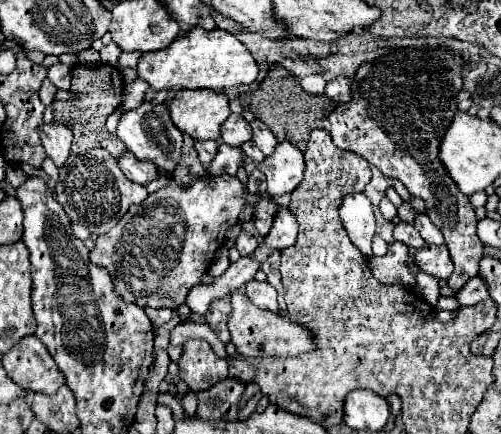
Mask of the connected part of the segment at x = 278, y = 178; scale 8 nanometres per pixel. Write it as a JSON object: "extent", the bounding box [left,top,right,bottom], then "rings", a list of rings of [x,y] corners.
{"extent":[245,140,303,198],"rings":[[[289,140],[277,144],[275,152],[263,162],[245,162],[245,172],[251,176],[253,170],[259,170],[265,176],[267,192],[271,198],[277,198],[285,192],[293,192],[303,180],[303,152],[295,148]]]}

